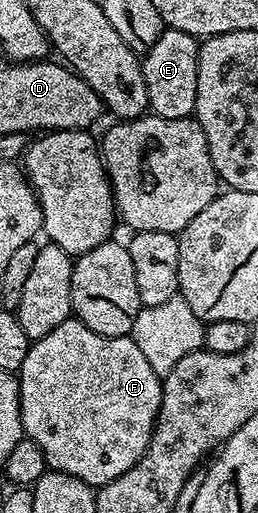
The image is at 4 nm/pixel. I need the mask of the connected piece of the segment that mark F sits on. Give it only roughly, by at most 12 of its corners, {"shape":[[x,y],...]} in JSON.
{"shape":[[72,316],[17,371],[23,432],[92,488],[147,451],[161,375]]}

